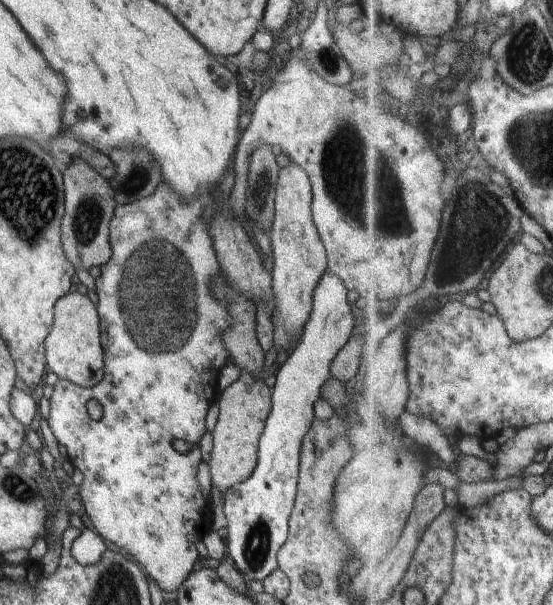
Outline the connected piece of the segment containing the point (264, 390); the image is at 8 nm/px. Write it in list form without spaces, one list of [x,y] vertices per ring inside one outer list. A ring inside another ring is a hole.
[[[241,370],[240,377],[219,393],[219,416],[213,430],[213,450],[209,463],[211,484],[220,491],[244,482],[257,463],[257,446],[271,409],[270,388],[264,377],[254,376],[247,370]]]

